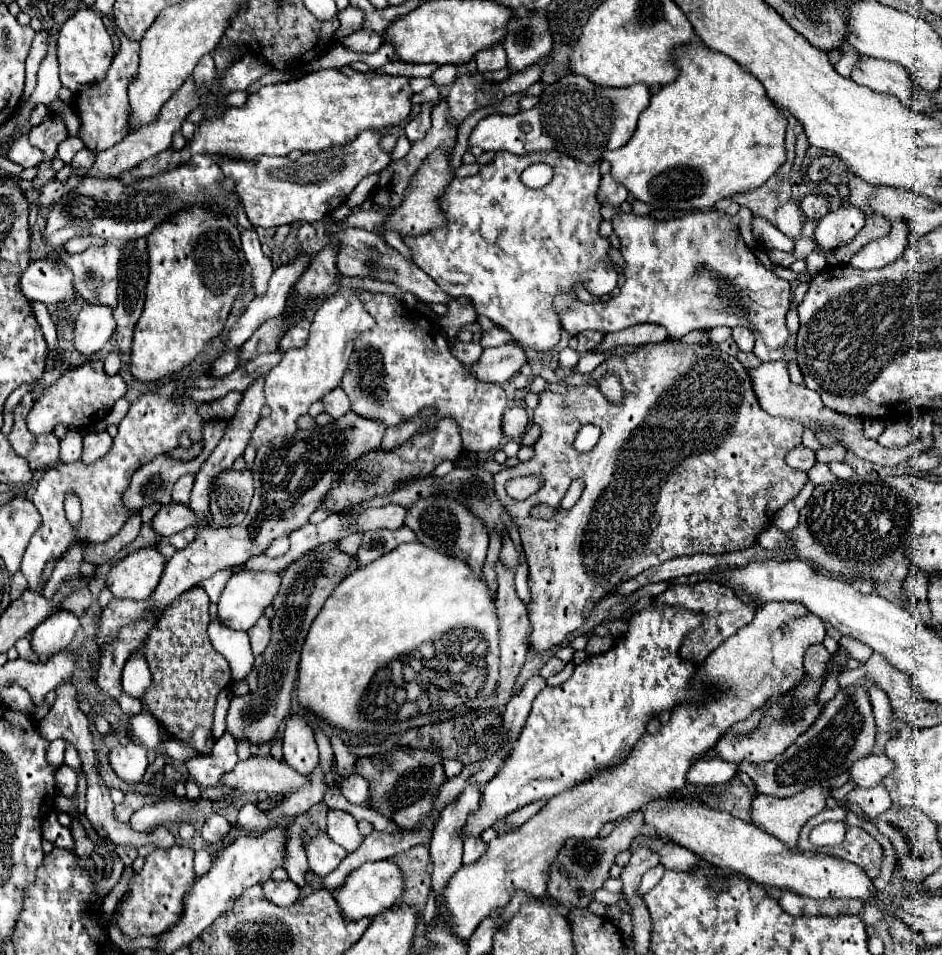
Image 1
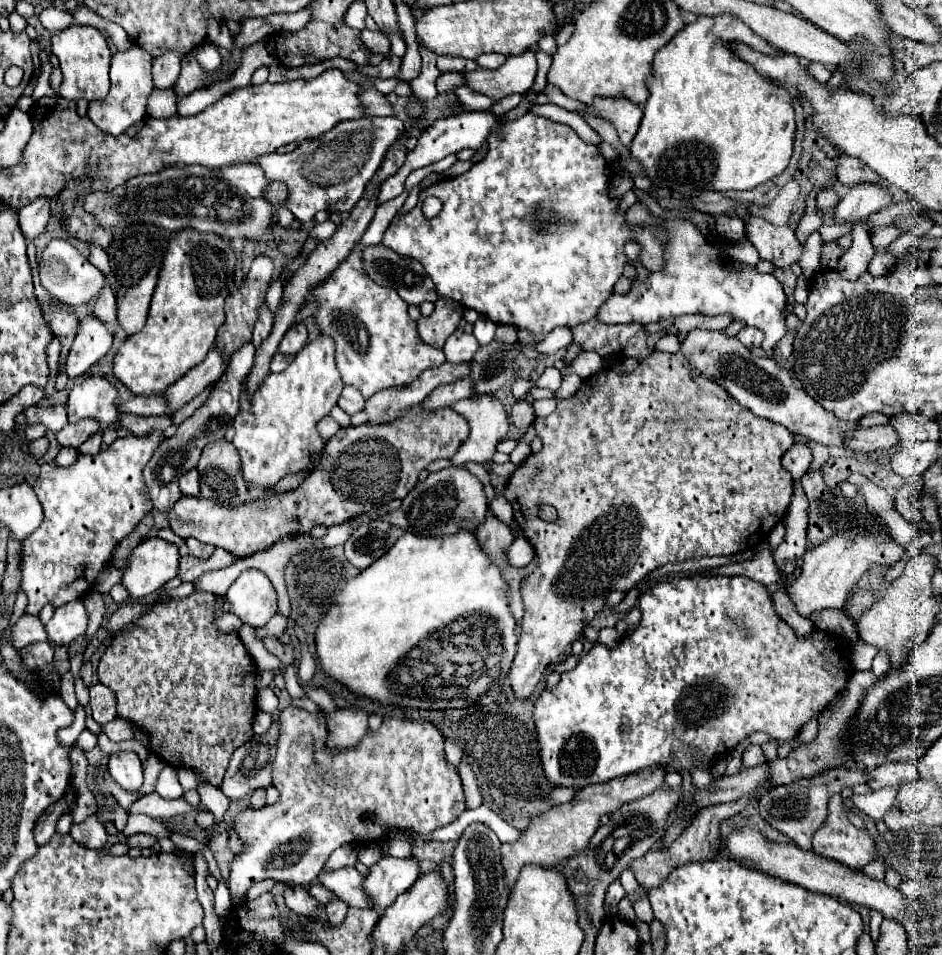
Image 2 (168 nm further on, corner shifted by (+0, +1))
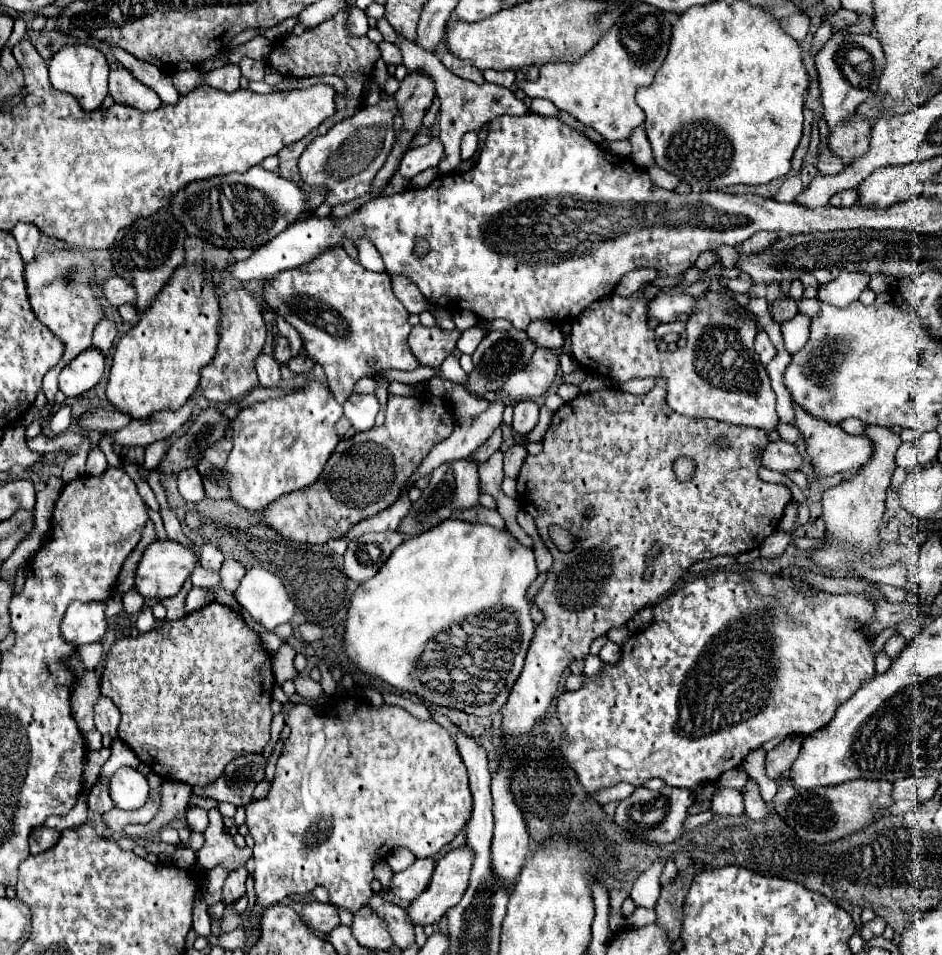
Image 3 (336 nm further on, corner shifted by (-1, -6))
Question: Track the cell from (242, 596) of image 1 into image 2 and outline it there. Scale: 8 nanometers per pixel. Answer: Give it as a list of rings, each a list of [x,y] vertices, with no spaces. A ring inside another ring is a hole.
[[[262,570],[242,572],[228,588],[226,598],[230,612],[252,628],[264,626],[278,610],[276,590]]]

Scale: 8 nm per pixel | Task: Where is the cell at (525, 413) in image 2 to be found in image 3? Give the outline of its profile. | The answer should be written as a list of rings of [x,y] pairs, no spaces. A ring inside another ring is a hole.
[[[519,401],[513,405],[513,429],[517,433],[531,433],[539,421],[539,405],[535,401]]]

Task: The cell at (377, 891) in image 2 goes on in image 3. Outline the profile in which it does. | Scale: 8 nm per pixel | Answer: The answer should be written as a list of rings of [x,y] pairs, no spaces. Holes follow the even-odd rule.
[[[435,857],[415,859],[415,863],[409,865],[405,871],[393,875],[389,891],[405,901],[413,901],[429,887],[433,869],[435,869]]]

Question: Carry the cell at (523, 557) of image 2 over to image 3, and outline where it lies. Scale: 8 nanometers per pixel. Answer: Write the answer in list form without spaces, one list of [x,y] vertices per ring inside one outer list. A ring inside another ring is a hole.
[[[445,519],[443,523],[425,531],[423,535],[417,535],[417,537],[403,541],[395,549],[395,555],[391,555],[391,559],[387,559],[387,563],[379,569],[379,575],[375,575],[375,579],[369,579],[367,583],[359,585],[359,589],[353,593],[347,623],[345,623],[345,639],[343,639],[345,651],[347,651],[349,659],[355,665],[359,665],[359,669],[383,679],[385,683],[393,685],[395,689],[415,693],[433,705],[445,705],[445,707],[459,709],[459,711],[469,713],[469,715],[479,715],[479,717],[493,715],[507,703],[507,697],[509,697],[515,681],[521,675],[525,655],[527,655],[527,649],[529,649],[531,639],[533,639],[535,623],[529,615],[531,601],[527,599],[527,589],[537,579],[537,575],[539,575],[539,571],[535,565],[533,549],[521,545],[509,531],[495,529],[491,525],[481,525],[481,523]]]

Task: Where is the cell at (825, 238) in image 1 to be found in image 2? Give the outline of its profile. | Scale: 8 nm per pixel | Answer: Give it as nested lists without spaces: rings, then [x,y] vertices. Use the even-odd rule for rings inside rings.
[[[858,184],[850,188],[850,192],[834,208],[834,222],[854,224],[886,208],[890,200],[892,198],[886,188],[878,188],[878,184]]]

